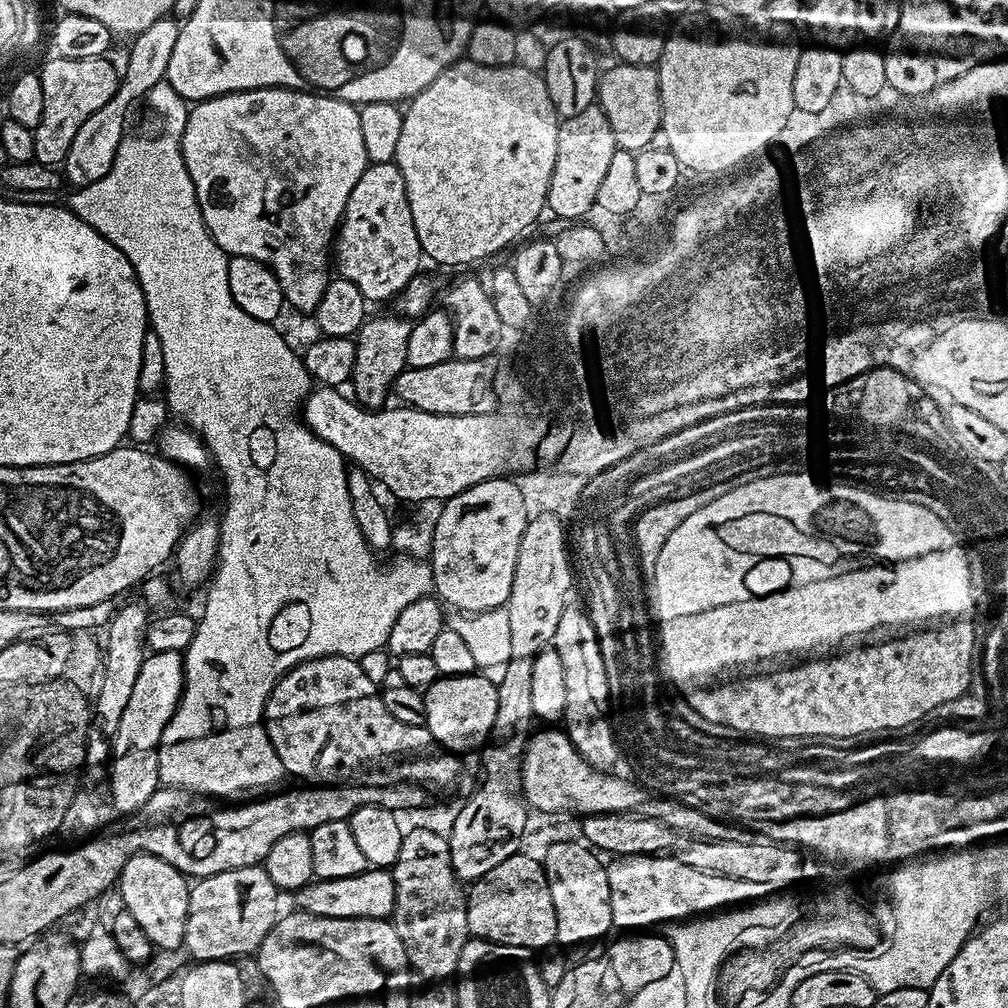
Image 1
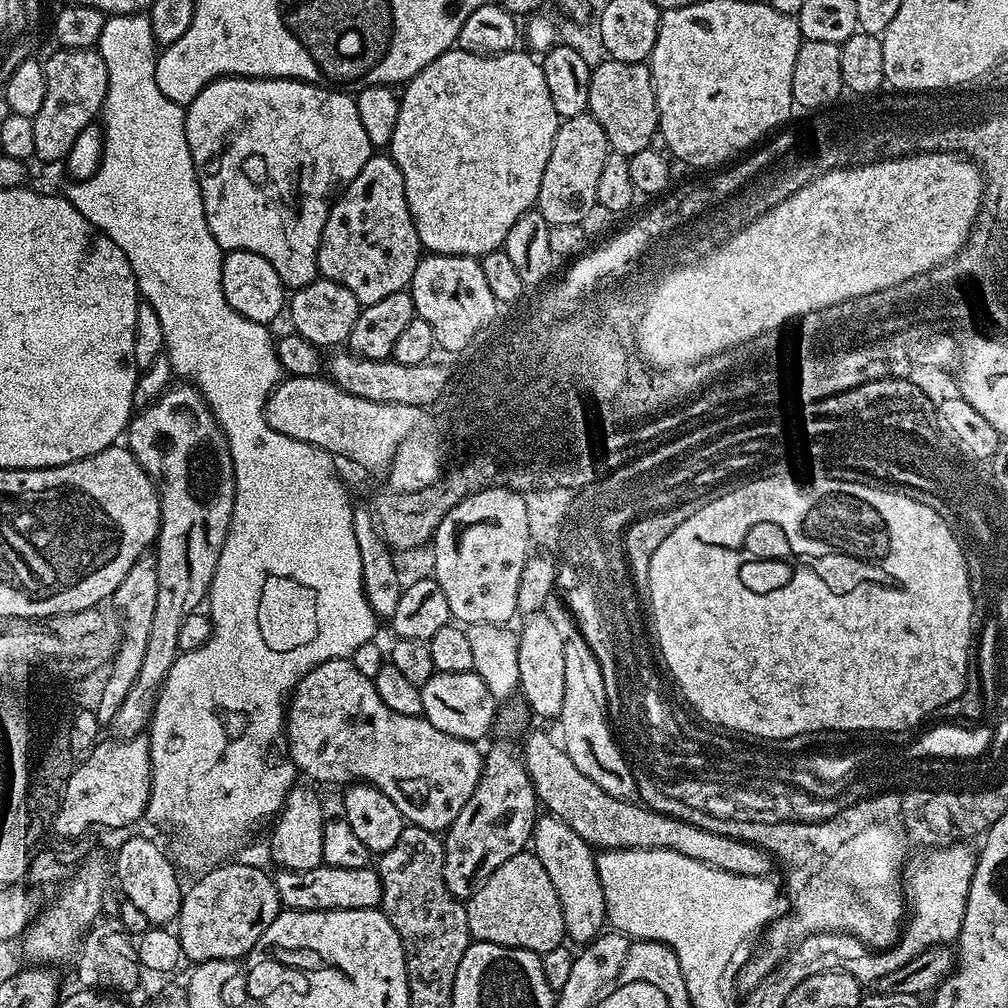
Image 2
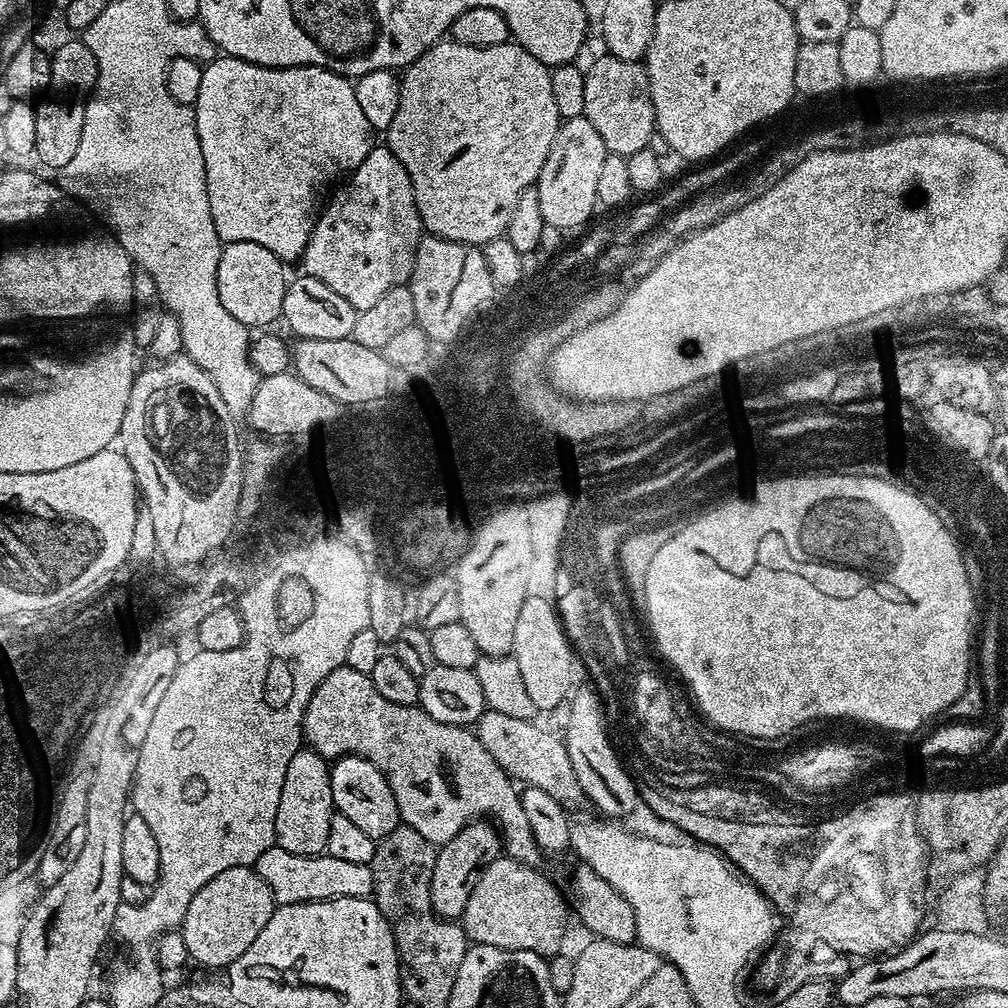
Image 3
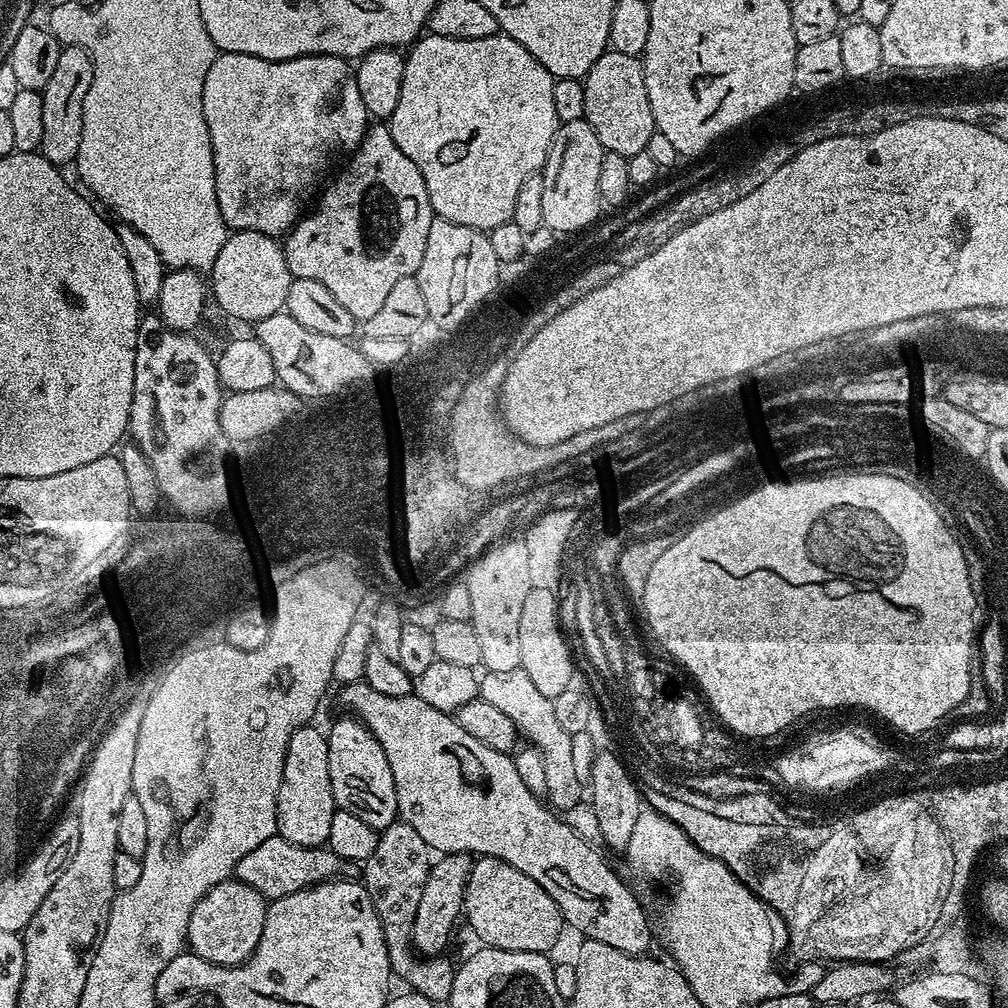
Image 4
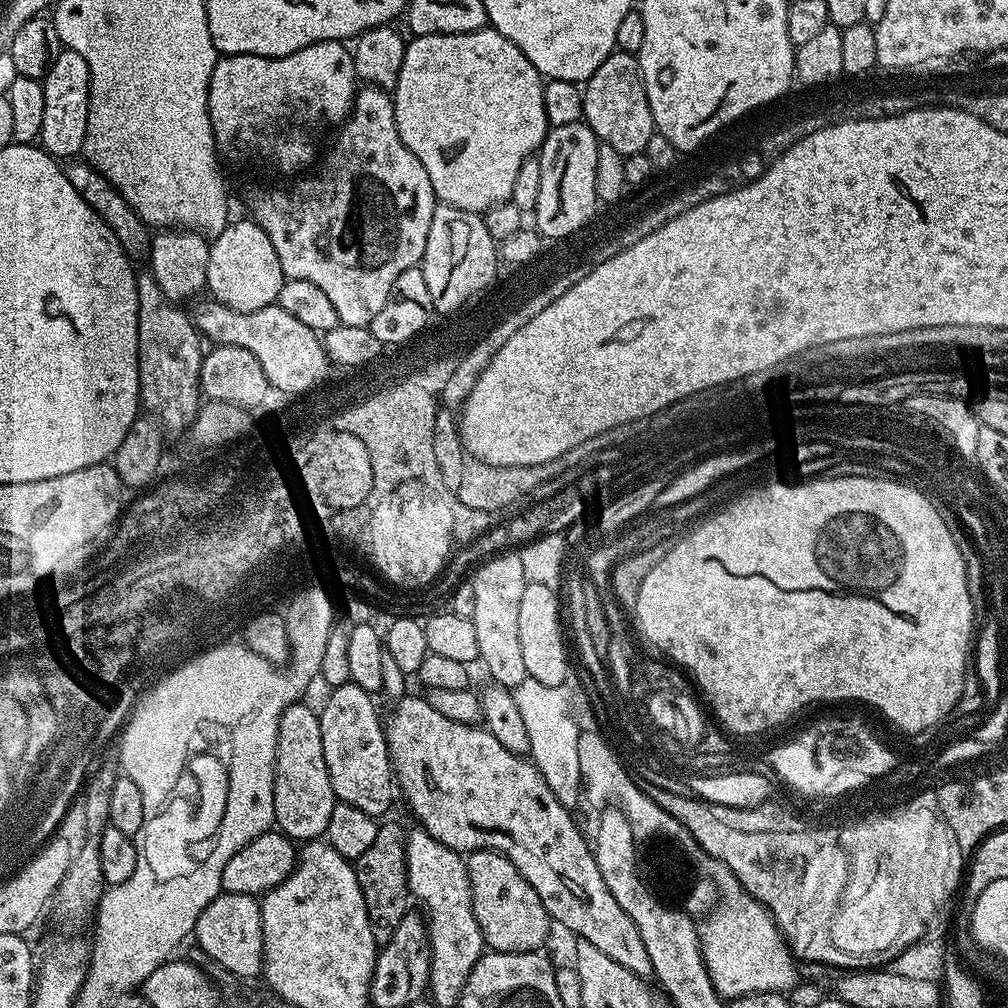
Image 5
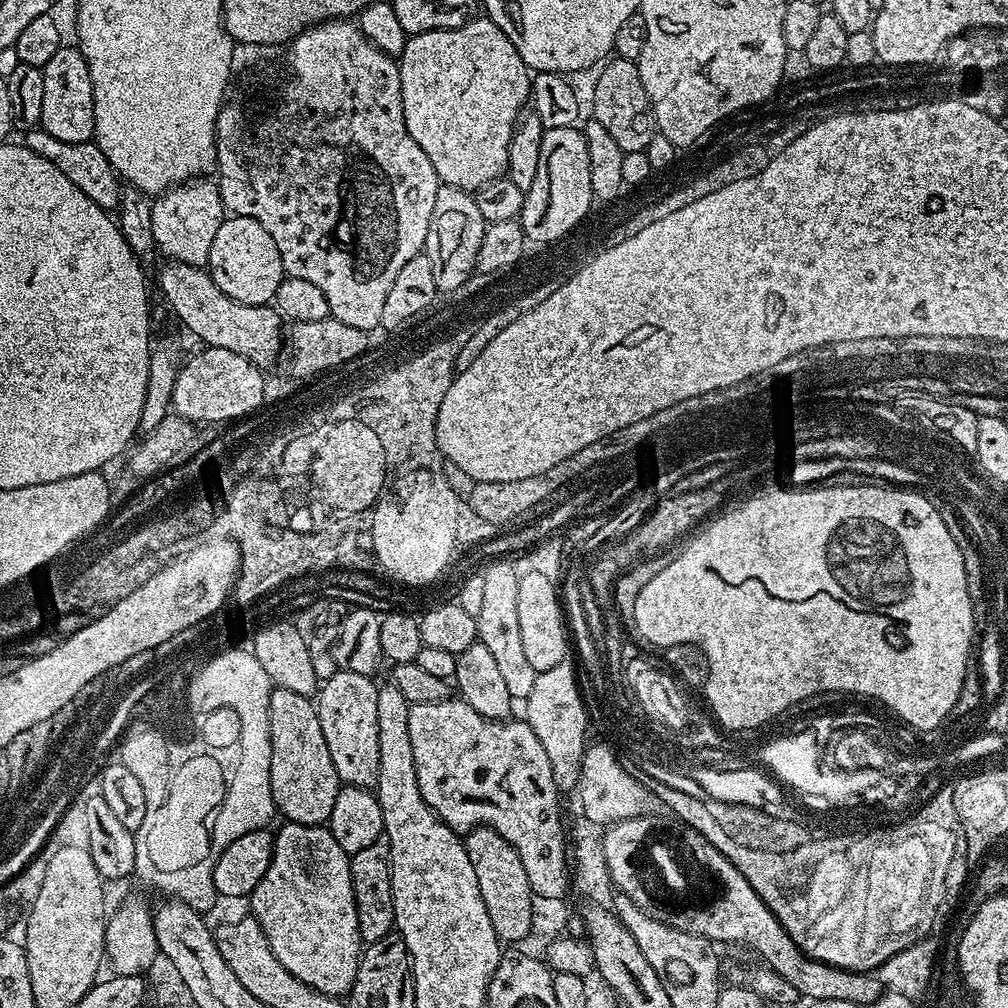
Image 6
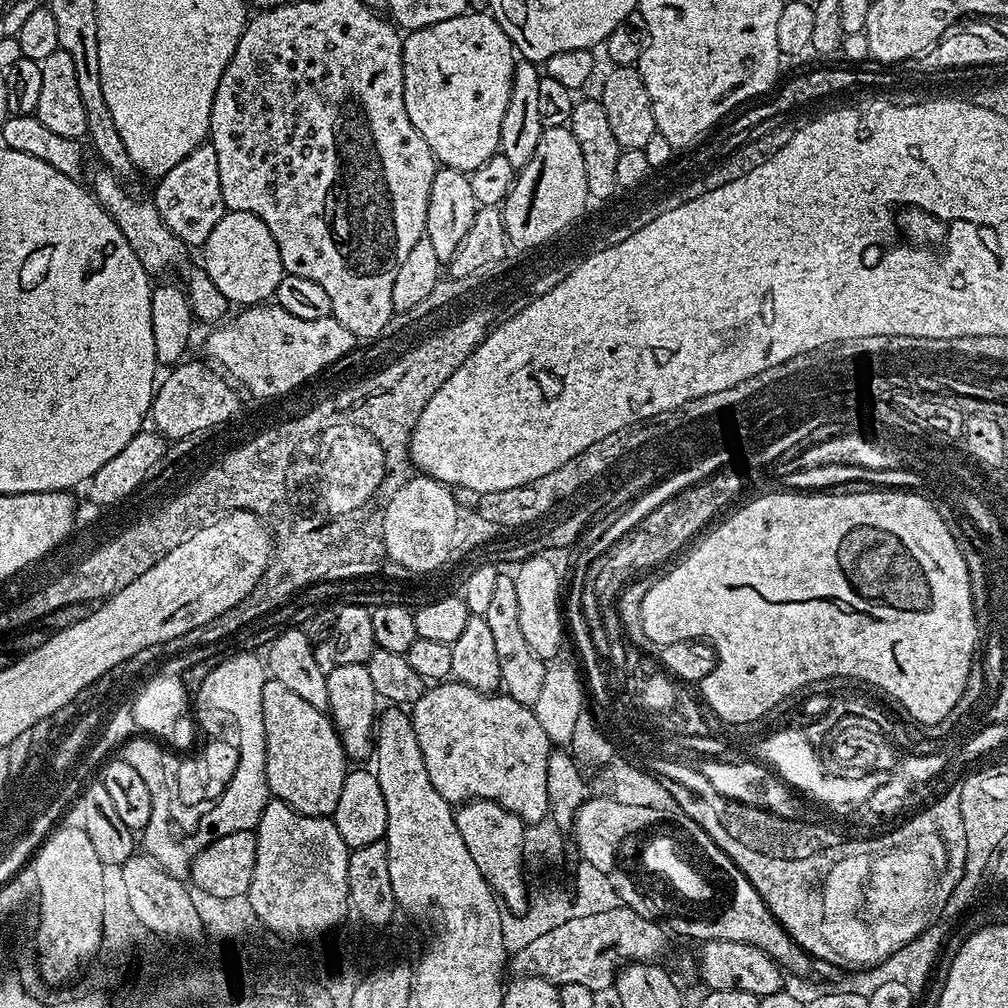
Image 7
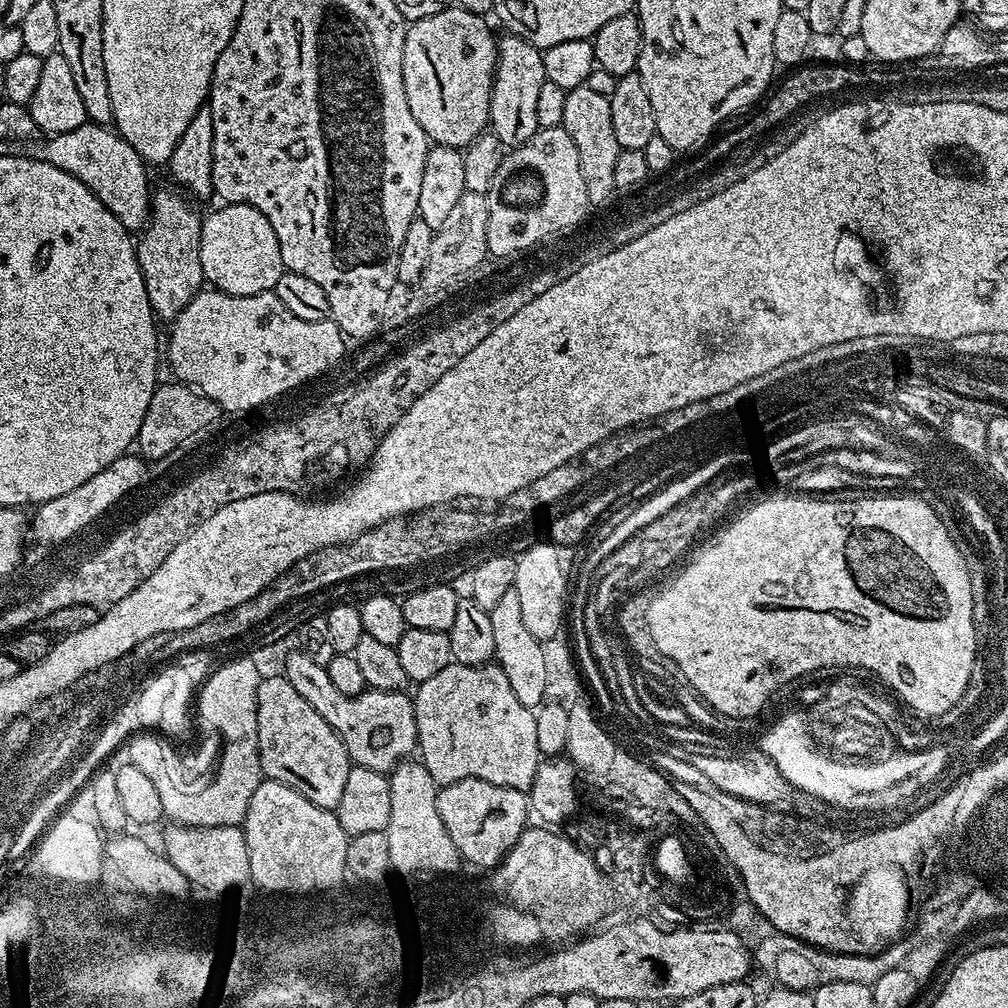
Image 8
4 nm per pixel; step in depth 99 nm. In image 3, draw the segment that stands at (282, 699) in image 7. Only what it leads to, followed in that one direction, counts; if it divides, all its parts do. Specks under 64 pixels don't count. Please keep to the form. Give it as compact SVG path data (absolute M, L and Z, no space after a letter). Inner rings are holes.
M301 746L286 766L286 778L282 778L282 798L278 798L275 847L290 850L290 854L318 856L326 849L326 837L330 834L332 803L332 774L329 761L307 746Z

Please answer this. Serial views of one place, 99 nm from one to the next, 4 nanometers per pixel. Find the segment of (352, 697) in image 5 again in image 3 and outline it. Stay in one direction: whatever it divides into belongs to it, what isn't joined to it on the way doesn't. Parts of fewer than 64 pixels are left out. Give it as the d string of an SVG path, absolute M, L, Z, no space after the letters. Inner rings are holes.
M341 756L330 768L332 774L332 803L335 811L346 814L350 822L354 822L370 838L377 842L389 836L395 828L399 828L402 821L398 802L394 802L394 790L390 790L390 782L370 762L361 756Z

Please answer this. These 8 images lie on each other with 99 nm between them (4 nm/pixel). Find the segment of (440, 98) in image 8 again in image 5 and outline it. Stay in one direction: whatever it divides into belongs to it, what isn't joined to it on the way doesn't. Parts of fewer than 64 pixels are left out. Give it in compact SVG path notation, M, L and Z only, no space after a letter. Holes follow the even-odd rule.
M479 28L466 34L446 34L445 36L417 36L407 41L402 58L402 70L398 74L398 82L394 89L394 118L400 131L400 137L406 147L426 166L426 174L430 174L430 186L434 190L437 201L441 204L458 206L460 210L467 212L479 212L481 214L494 207L496 204L506 204L512 199L514 181L518 178L518 170L522 170L522 162L526 162L539 149L547 138L550 125L546 118L546 106L544 105L544 86L545 81L518 50L518 46L512 40L507 40L497 28Z

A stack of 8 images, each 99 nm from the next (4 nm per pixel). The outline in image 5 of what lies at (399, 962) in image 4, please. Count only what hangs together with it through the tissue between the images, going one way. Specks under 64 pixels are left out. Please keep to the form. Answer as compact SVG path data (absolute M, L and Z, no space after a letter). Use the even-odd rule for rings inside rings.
M392 818L385 819L380 824L374 843L354 862L356 881L364 895L366 914L370 918L370 930L374 934L377 945L380 946L390 942L398 922L402 922L404 915L410 911L405 839L406 828L400 824L395 824Z

